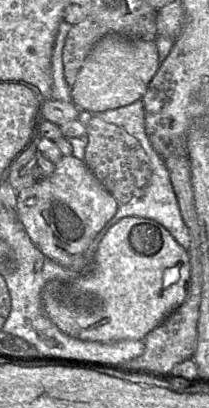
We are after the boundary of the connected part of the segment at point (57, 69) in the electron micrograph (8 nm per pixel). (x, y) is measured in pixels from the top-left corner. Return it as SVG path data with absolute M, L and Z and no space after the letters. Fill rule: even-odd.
M62 21L59 24L51 56L52 87L51 98L63 102L71 101L71 88L64 77L63 47L72 24Z

